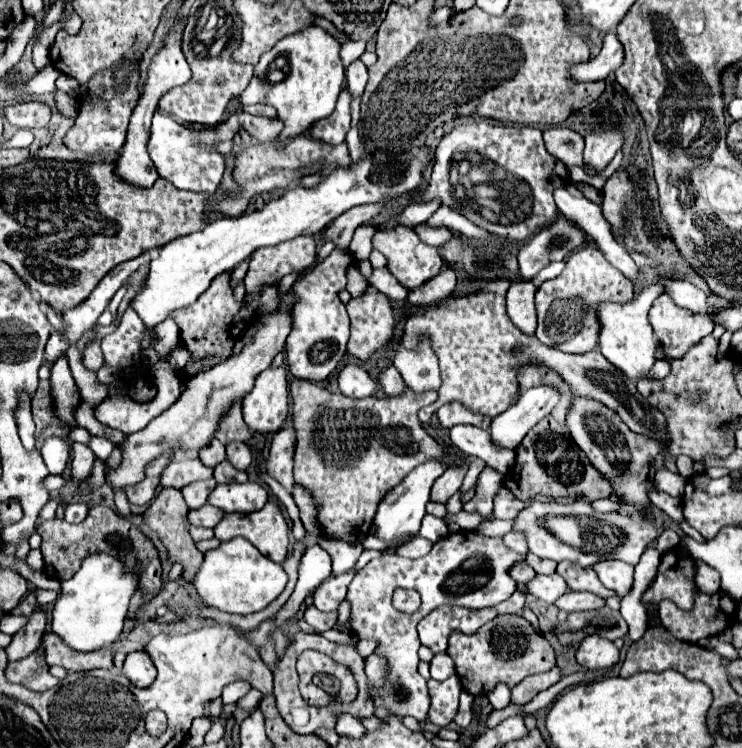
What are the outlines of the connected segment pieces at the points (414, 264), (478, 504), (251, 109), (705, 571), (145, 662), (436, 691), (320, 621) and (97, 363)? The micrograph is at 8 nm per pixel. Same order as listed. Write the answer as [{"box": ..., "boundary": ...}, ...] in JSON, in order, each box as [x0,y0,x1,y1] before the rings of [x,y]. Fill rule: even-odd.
[{"box":[372,228,444,290],"boundary":[[[396,228],[383,231],[377,230],[372,240],[373,248],[378,248],[386,260],[388,260],[388,270],[394,274],[394,278],[406,288],[406,290],[414,290],[418,286],[422,286],[424,282],[428,282],[430,278],[434,278],[440,268],[444,266],[444,260],[440,260],[440,252],[436,246],[428,246],[424,244],[416,232],[412,228]],[[402,236],[402,238],[400,238]]]},{"box":[464,466,504,516],"boundary":[[[486,466],[476,480],[474,498],[464,504],[464,510],[478,512],[482,516],[490,516],[492,514],[492,500],[494,500],[496,492],[502,488],[502,484],[504,484],[504,474],[496,472],[496,468],[492,468],[492,466]]]},{"box":[244,102,276,116],"boundary":[[[258,102],[254,106],[244,106],[244,110],[248,114],[258,114],[258,116],[276,116],[276,108],[270,104],[264,104],[264,102]]]},{"box":[696,560,720,595],"boundary":[[[696,560],[696,584],[702,593],[712,595],[720,589],[720,575],[714,568],[710,568],[708,564],[704,562],[698,562]]]},{"box":[122,650,156,688],"boundary":[[[136,650],[136,652],[130,652],[124,660],[124,670],[122,674],[138,688],[146,688],[154,682],[156,678],[156,668],[154,668],[154,662],[152,658],[148,656],[146,650]]]},{"box":[428,676,462,728],"boundary":[[[450,676],[444,682],[436,682],[436,680],[428,680],[428,690],[430,690],[430,710],[428,710],[428,718],[444,728],[448,726],[456,712],[458,712],[458,696],[462,692],[462,684],[458,676]]]},{"box":[304,606,336,632],"boundary":[[[308,606],[308,608],[306,608],[306,612],[304,612],[304,620],[306,620],[310,626],[314,626],[316,630],[324,632],[324,630],[334,628],[334,624],[336,624],[336,612],[324,614],[324,612],[316,610],[314,606]]]},{"box":[82,340,104,372],"boundary":[[[94,340],[94,342],[86,344],[86,352],[84,352],[84,360],[82,362],[90,372],[98,372],[102,368],[104,356],[100,352],[100,340]]]}]

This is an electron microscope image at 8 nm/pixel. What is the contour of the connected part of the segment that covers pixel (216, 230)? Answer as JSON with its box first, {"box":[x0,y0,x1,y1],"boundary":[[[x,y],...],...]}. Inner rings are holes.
{"box":[130,144,428,328],"boundary":[[[428,144],[404,152],[400,156],[386,156],[382,152],[374,156],[362,156],[354,170],[338,168],[330,172],[314,188],[290,188],[284,196],[268,202],[262,210],[242,214],[238,218],[224,216],[210,222],[204,230],[180,236],[164,248],[160,256],[150,262],[148,278],[142,290],[130,300],[130,308],[142,318],[148,328],[154,328],[166,320],[174,310],[186,308],[198,300],[202,292],[208,290],[210,282],[222,274],[234,270],[242,260],[246,260],[260,246],[276,246],[280,242],[292,240],[296,236],[312,236],[332,224],[342,212],[358,204],[378,202],[382,198],[396,200],[404,194],[414,192],[420,186],[422,170],[428,164]]]}

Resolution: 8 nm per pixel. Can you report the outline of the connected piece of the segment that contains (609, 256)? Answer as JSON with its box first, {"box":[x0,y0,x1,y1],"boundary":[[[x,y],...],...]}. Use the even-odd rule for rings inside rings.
{"box":[554,184,640,282],"boundary":[[[566,184],[564,188],[558,188],[556,194],[554,194],[554,198],[556,198],[556,206],[558,206],[560,214],[564,214],[568,220],[572,220],[572,224],[578,224],[578,228],[584,230],[584,234],[596,244],[596,248],[600,248],[600,252],[604,254],[604,258],[606,258],[616,270],[620,270],[628,280],[638,282],[638,276],[640,276],[640,274],[638,274],[638,266],[636,266],[636,262],[632,260],[632,256],[628,254],[628,250],[626,250],[620,242],[616,242],[616,238],[612,236],[610,222],[604,218],[602,208],[600,208],[598,204],[594,204],[592,200],[588,200],[578,188],[574,188],[574,184]]]}

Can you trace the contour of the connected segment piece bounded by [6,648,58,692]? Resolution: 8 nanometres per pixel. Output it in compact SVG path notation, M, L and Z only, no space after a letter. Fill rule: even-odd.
M38 648L36 652L32 652L20 662L8 664L6 678L12 684L24 684L28 690L34 690L34 692L46 692L58 684L58 678L50 676L48 672L48 664L44 660L42 648Z

